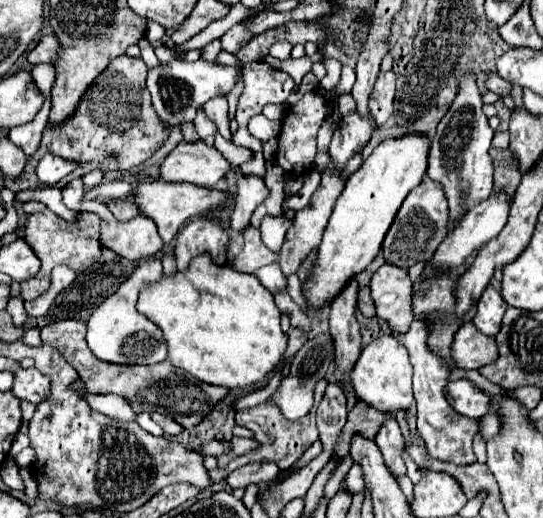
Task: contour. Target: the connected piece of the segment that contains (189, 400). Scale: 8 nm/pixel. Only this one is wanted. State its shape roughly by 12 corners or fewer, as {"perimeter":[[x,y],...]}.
{"perimeter":[[83,320],[41,330],[93,394],[197,426],[231,390],[169,360],[119,366],[91,354]]}

